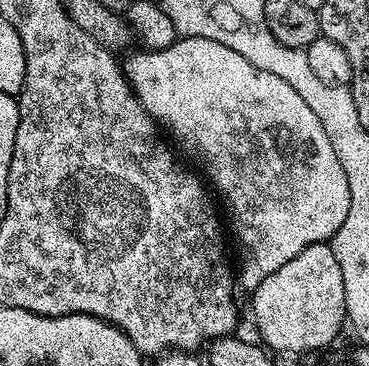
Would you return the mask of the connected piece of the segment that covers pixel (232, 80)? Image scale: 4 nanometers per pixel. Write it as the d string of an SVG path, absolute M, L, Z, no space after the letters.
M183 36L166 48L140 51L130 51L124 57L126 58L123 60L125 77L129 79L129 83L133 86L133 93L137 95L139 102L147 110L151 119L157 121L158 125L167 132L169 128L170 134L177 139L176 147L178 149L181 147L191 159L201 163L202 170L200 171L204 179L208 181L211 188L211 183L213 183L212 191L214 193L217 191L225 199L226 213L224 212L224 215L227 217L227 228L231 233L232 243L233 240L237 243L237 256L241 259L241 268L239 264L240 287L242 284L246 290L257 288L259 282L267 278L267 274L275 274L275 270L279 270L279 266L285 265L286 262L291 262L291 258L295 258L299 250L312 244L324 244L332 240L335 230L339 230L339 226L343 226L344 220L347 219L347 209L351 207L351 189L347 187L347 177L343 175L343 166L339 166L339 158L335 158L335 150L327 139L327 130L323 130L323 122L315 118L311 106L307 106L307 102L303 102L303 98L299 98L299 94L291 90L291 86L287 86L283 78L267 70L259 70L259 66L251 66L251 62L243 58L243 54L231 50L231 46L223 46L223 42L211 42L211 38Z

